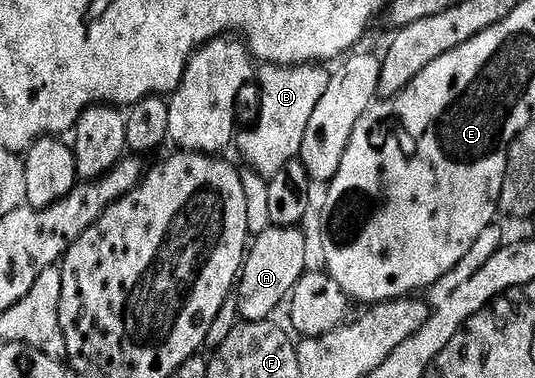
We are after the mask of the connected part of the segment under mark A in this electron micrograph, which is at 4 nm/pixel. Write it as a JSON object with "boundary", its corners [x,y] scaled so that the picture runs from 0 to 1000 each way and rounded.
{"boundary":[[[507,601],[473,630],[452,696],[449,741],[441,754],[449,839],[454,852],[493,849],[516,812],[550,772],[550,757],[574,720],[576,646],[566,608],[557,601]]]}

